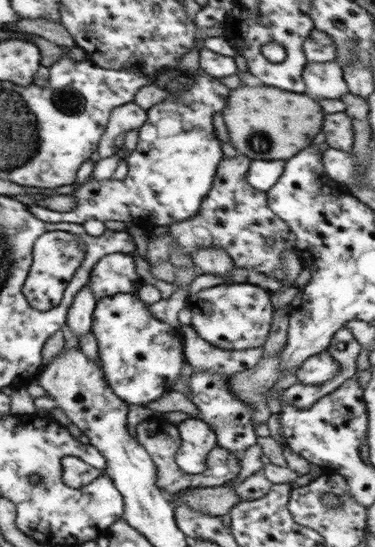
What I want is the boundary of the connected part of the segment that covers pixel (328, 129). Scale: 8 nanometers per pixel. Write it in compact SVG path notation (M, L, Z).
M345 112L326 114L323 120L323 130L326 142L330 147L348 153L355 141L354 129L350 117Z

